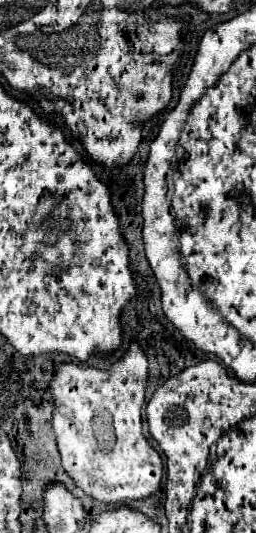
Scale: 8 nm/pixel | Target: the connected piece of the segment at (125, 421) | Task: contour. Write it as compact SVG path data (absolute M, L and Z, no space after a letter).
M137 342L111 370L57 364L49 386L55 400L53 428L61 464L69 478L87 496L103 504L145 500L159 490L163 464L141 432L141 406L145 400L147 358Z

